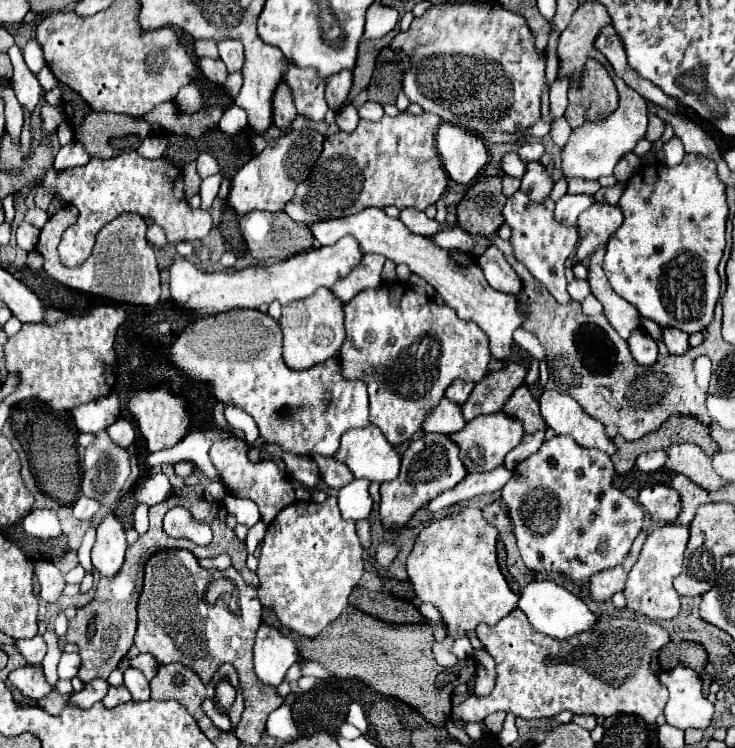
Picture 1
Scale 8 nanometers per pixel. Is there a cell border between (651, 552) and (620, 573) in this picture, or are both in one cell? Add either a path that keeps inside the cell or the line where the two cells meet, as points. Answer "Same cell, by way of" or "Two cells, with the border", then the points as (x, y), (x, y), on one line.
Two cells, with the border (624, 591), (624, 587), (629, 572), (631, 571), (631, 568), (637, 563), (641, 548), (643, 547), (645, 538), (647, 537), (647, 533)

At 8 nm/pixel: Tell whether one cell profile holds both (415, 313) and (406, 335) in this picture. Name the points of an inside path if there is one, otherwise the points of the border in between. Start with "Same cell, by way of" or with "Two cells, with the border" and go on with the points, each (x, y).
Same cell, by way of (418, 326)

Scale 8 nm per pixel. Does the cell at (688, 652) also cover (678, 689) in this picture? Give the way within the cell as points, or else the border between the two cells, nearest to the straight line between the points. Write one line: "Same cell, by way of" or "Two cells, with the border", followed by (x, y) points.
Two cells, with the border (663, 671), (673, 670), (673, 668), (676, 667), (692, 668), (699, 675), (700, 680), (702, 680), (702, 692), (703, 695), (707, 698)

